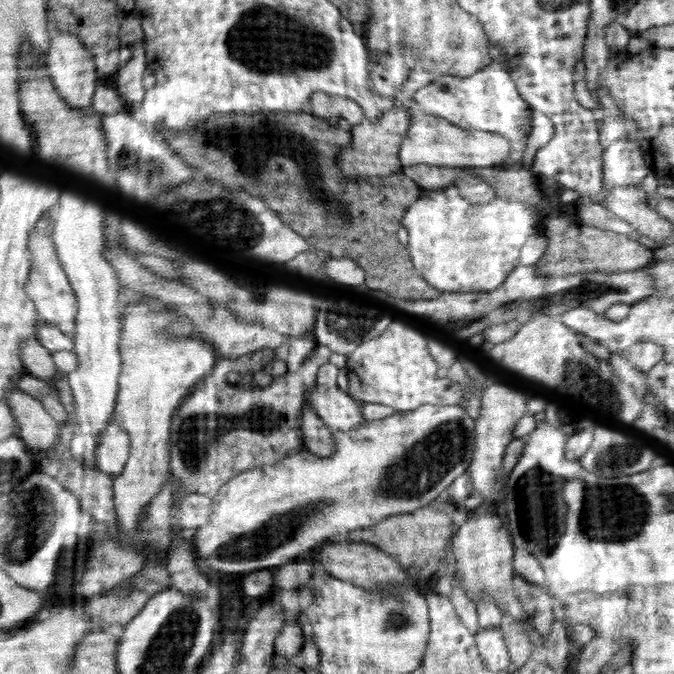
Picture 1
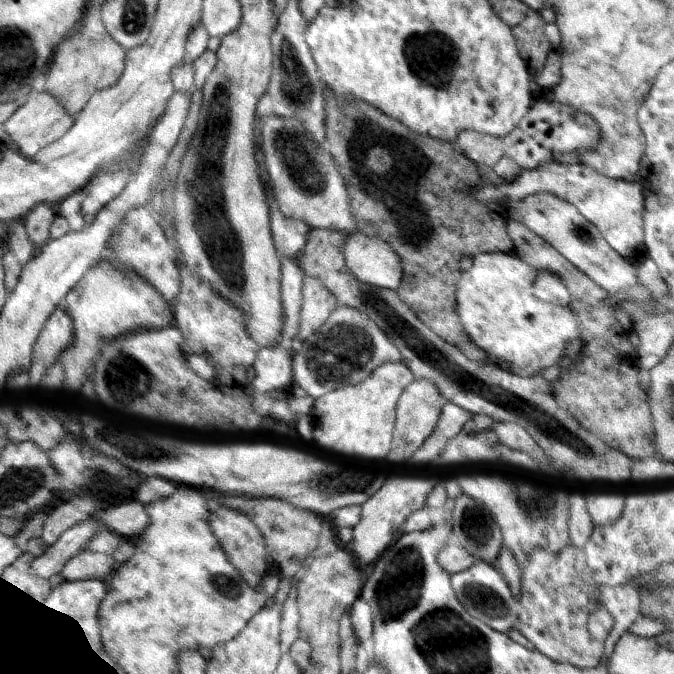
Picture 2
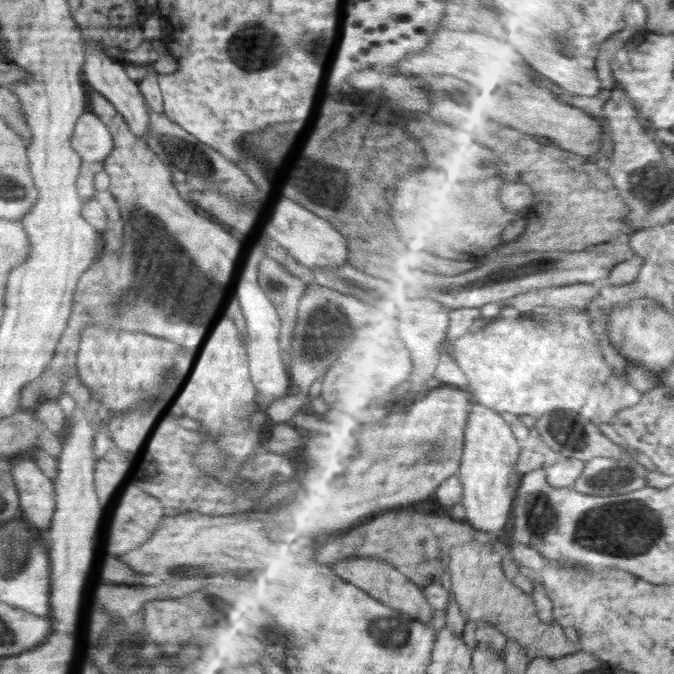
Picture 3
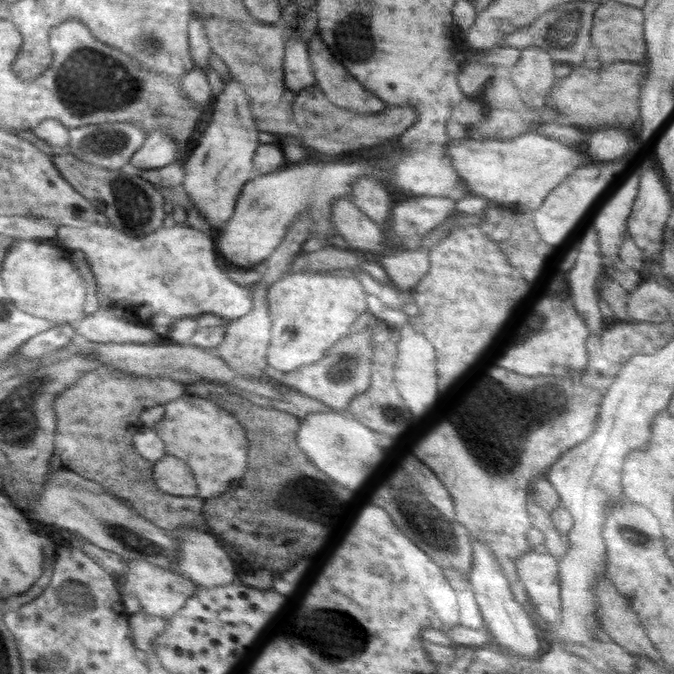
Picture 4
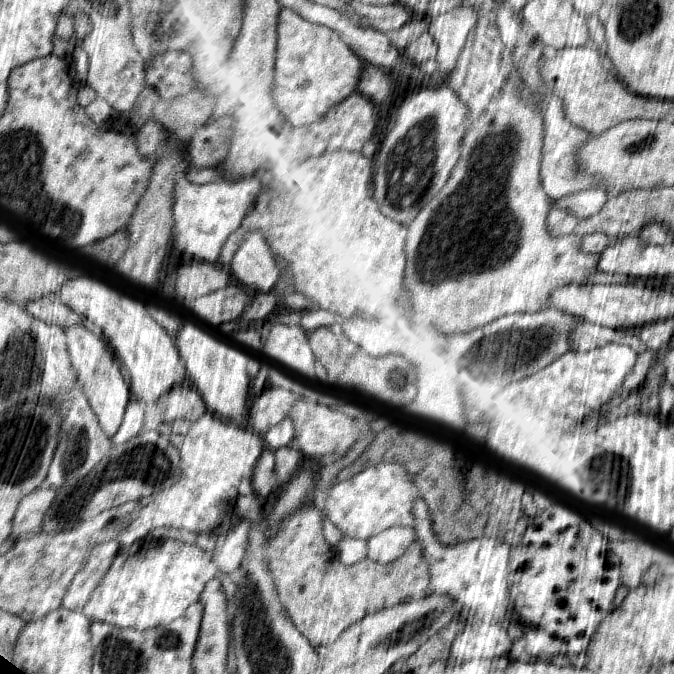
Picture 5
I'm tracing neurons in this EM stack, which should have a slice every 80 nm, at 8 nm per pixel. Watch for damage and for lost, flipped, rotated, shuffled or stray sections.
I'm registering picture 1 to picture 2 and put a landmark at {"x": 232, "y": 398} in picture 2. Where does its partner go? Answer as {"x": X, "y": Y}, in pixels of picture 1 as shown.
{"x": 273, "y": 396}

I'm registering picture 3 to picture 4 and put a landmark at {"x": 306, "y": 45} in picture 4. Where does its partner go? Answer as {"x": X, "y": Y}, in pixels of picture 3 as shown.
{"x": 437, "y": 623}

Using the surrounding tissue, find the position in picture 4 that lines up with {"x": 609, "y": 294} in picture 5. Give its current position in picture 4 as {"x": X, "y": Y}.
{"x": 495, "y": 571}

